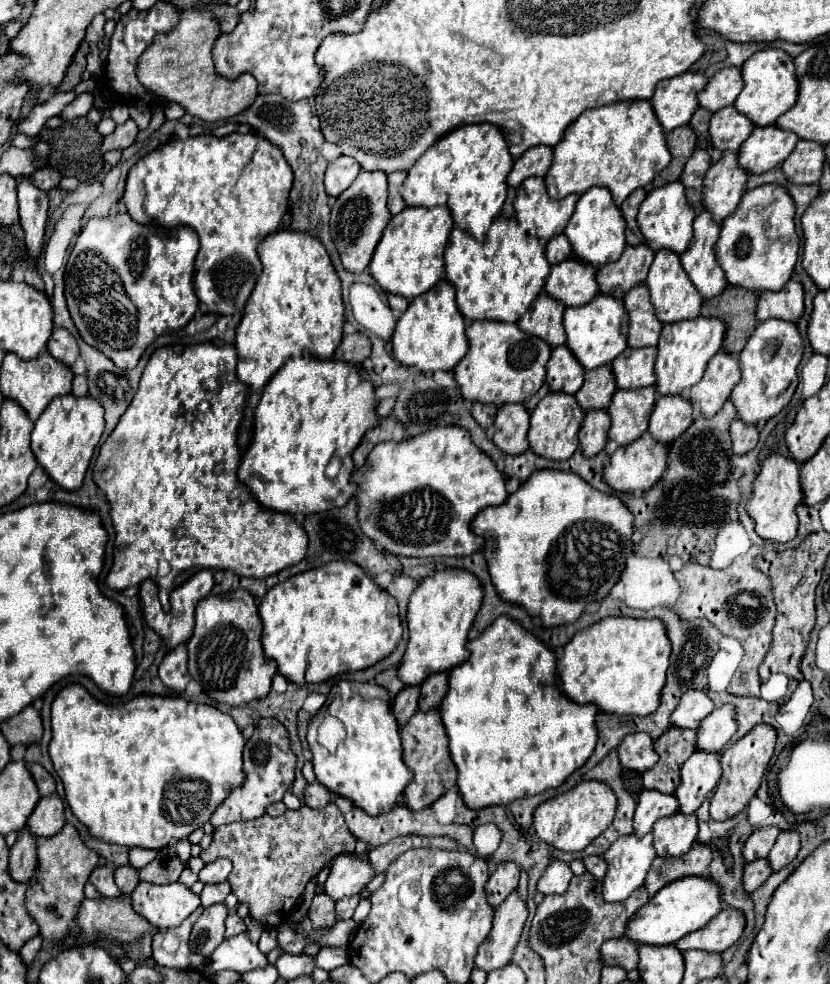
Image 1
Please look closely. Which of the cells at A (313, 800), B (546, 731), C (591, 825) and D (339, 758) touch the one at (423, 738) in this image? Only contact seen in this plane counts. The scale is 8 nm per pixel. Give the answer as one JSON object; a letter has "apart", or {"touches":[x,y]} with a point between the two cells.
{"A":"apart","B":{"touches":[448,746]},"C":"apart","D":{"touches":[404,761]}}

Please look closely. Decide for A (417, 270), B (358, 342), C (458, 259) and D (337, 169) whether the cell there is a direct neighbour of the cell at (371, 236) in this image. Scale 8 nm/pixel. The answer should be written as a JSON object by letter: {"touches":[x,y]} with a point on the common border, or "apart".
{"A":{"touches":[377,243]},"B":"apart","C":"apart","D":{"touches":[350,185]}}

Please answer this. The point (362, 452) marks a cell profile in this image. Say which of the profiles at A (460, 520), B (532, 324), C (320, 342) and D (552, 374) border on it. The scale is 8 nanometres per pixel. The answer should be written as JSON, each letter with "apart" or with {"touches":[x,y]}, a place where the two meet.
{"A":{"touches":[376,445]},"B":"apart","C":"apart","D":"apart"}

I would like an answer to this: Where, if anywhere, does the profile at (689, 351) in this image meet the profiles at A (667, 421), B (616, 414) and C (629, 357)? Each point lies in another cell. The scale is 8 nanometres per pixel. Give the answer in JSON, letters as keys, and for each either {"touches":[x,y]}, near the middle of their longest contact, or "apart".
{"A":{"touches":[673,394]},"B":{"touches":[657,390]},"C":{"touches":[654,366]}}

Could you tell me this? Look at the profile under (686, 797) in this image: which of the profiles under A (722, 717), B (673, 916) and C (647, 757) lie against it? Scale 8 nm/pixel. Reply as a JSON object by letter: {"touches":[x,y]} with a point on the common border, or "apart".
{"A":{"touches":[707,750]},"B":"apart","C":"apart"}

